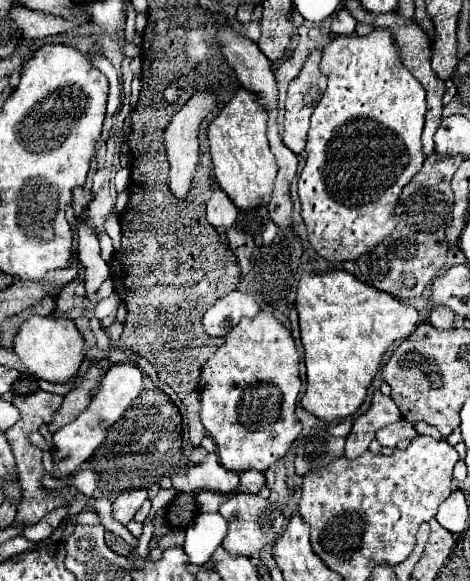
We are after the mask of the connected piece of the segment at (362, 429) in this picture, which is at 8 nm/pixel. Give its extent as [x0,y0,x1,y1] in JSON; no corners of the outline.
[345,390,401,458]

